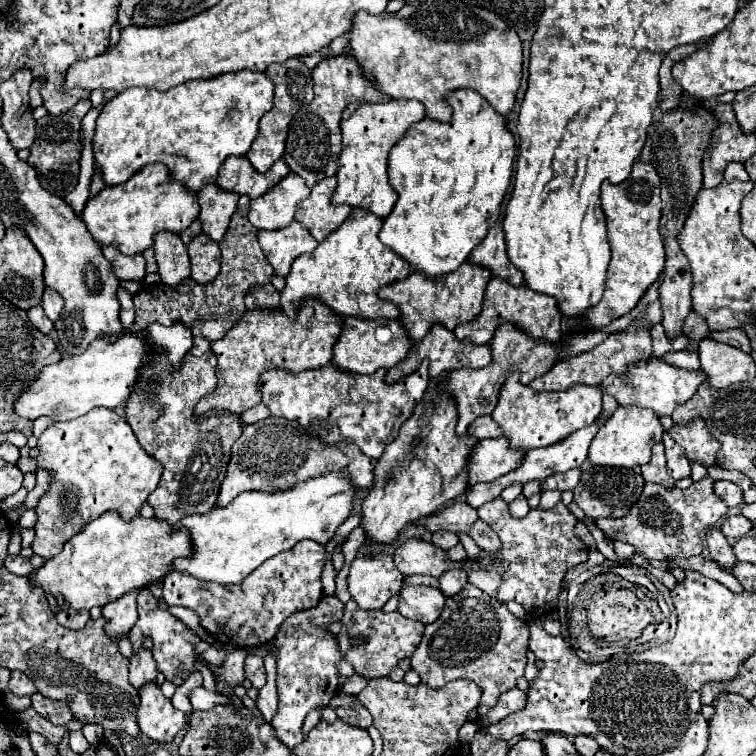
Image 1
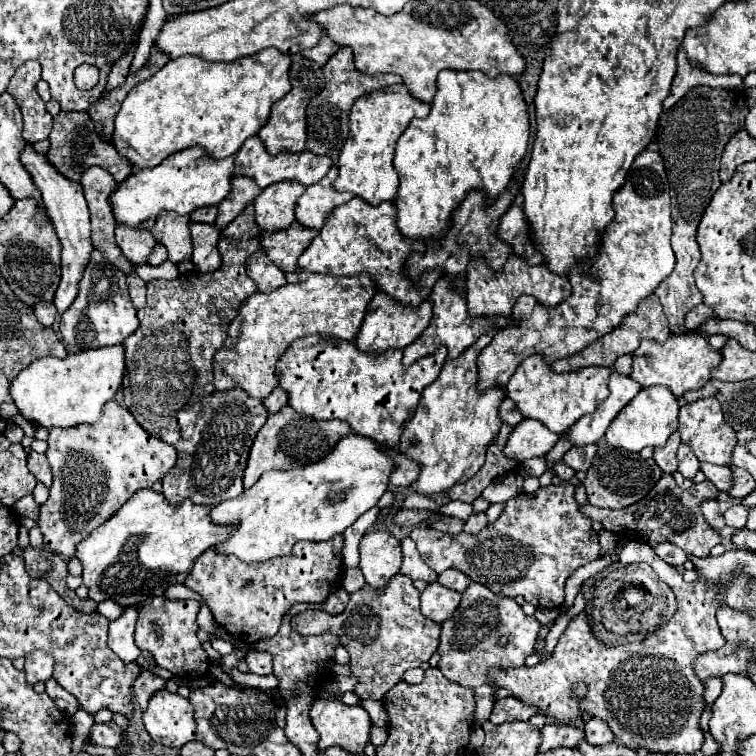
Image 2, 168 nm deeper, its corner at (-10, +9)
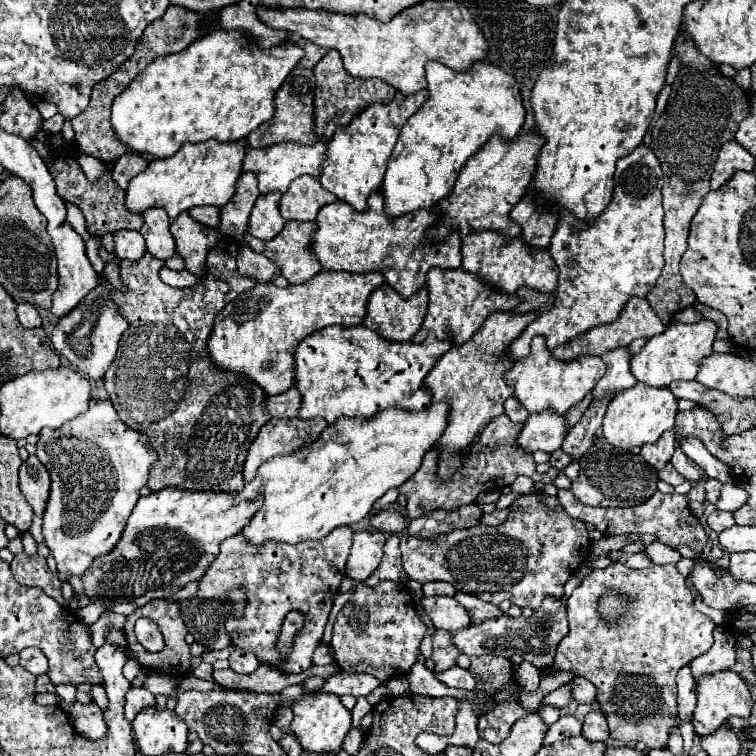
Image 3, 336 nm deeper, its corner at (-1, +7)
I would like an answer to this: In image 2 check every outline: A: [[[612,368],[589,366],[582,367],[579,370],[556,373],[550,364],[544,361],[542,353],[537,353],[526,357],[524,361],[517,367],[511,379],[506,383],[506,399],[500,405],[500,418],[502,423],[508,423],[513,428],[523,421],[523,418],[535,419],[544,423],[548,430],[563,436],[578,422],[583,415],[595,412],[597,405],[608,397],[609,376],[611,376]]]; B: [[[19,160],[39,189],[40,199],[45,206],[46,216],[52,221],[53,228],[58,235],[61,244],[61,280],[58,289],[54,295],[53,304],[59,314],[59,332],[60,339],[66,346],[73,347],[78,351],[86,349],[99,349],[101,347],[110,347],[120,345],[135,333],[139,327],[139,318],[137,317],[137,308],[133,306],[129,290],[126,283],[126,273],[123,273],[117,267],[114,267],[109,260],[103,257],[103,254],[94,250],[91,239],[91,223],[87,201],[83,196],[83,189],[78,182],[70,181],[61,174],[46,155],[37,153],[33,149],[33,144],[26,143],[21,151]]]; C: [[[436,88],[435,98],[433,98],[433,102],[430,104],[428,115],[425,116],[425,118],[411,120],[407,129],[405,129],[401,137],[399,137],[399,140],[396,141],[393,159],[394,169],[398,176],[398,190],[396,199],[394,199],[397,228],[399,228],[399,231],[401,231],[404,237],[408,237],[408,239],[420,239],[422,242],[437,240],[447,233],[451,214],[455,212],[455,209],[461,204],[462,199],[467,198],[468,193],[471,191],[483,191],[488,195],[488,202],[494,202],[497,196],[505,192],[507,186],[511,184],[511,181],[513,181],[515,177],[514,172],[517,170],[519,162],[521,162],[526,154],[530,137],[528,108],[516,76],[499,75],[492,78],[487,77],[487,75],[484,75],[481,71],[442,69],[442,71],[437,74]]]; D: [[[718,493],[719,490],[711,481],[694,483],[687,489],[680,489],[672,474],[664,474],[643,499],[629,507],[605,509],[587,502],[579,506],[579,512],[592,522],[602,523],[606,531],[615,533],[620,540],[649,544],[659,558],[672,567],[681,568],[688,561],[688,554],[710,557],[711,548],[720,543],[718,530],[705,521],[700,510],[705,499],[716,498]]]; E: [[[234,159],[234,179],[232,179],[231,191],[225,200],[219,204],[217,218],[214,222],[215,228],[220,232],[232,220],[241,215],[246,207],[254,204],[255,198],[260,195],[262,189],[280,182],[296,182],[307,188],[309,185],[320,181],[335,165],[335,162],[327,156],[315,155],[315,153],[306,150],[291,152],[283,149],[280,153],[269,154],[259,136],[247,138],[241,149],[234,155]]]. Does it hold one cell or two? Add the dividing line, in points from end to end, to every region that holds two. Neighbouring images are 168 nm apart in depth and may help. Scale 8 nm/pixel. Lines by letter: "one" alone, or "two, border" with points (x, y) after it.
A: two, border (507, 397), (511, 399), (523, 417)
B: two, border (94, 250), (90, 254), (90, 259), (84, 268), (76, 296), (72, 303), (59, 315)
C: one
D: two, border (652, 548), (661, 542), (667, 541), (680, 547), (687, 554)
E: two, border (234, 176), (248, 176), (261, 190)

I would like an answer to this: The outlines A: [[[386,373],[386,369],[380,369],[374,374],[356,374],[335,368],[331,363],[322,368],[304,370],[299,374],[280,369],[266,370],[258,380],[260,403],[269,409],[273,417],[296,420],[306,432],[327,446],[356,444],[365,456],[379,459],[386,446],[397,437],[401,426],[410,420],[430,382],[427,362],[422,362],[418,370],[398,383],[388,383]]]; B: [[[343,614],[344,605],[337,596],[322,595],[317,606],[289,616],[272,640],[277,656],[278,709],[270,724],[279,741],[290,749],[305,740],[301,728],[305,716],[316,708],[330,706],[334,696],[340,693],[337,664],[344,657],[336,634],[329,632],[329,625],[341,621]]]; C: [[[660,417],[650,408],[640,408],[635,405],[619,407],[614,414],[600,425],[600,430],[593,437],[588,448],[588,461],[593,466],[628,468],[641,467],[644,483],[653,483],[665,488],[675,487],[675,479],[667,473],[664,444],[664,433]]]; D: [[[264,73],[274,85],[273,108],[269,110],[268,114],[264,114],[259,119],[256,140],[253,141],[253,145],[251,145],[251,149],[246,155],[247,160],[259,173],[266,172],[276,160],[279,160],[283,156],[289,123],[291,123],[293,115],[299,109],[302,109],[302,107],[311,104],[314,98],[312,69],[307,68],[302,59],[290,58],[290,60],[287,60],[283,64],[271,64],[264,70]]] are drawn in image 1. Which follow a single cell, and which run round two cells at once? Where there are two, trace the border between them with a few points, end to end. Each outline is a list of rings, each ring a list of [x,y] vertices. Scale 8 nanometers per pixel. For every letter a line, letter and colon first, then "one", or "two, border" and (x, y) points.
A: one
B: one
C: two, border (661, 442), (658, 441), (651, 447), (649, 460), (640, 466)
D: one

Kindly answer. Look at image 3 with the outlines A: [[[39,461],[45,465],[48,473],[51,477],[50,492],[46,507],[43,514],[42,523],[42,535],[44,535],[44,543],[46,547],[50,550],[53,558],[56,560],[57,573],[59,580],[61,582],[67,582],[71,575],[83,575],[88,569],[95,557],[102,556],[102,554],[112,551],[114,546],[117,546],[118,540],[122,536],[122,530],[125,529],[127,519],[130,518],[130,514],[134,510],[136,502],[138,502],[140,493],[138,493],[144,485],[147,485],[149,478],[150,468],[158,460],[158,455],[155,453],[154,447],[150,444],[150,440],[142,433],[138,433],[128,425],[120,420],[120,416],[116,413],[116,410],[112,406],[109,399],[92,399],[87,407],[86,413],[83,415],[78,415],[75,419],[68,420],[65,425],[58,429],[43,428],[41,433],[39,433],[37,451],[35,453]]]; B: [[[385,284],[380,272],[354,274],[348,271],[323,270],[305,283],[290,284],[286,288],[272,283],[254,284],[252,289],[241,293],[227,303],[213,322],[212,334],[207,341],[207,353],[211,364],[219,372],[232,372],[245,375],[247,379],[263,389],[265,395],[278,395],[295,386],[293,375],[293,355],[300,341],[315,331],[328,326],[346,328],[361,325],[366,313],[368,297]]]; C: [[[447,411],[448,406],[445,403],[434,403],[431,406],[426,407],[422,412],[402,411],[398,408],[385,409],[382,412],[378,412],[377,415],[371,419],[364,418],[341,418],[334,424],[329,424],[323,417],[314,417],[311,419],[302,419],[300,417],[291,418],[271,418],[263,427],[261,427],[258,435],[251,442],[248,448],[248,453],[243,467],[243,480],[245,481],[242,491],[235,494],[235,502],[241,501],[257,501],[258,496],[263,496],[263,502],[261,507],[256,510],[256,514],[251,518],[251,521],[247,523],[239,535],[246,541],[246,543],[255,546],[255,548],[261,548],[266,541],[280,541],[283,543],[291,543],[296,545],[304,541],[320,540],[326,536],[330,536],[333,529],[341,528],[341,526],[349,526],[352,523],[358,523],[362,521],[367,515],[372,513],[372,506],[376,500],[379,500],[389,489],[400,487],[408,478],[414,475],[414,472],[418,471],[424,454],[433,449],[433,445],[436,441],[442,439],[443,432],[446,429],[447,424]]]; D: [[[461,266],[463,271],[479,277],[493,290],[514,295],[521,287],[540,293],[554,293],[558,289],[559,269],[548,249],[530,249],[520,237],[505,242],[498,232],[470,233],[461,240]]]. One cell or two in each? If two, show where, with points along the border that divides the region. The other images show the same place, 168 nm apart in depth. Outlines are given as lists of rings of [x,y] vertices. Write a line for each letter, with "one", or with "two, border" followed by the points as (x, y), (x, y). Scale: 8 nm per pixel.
A: one
B: one
C: two, border (329, 424), (307, 447), (271, 456), (257, 469), (253, 478), (245, 483)
D: one

